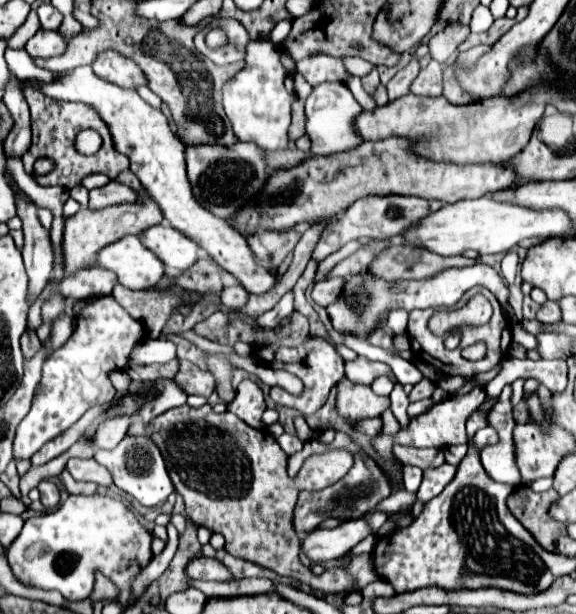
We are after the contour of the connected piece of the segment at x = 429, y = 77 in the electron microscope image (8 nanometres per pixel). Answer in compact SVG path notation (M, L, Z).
M430 61L430 65L418 73L416 81L412 81L410 91L414 95L428 95L428 97L442 95L442 65Z

